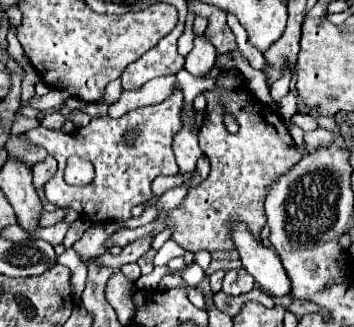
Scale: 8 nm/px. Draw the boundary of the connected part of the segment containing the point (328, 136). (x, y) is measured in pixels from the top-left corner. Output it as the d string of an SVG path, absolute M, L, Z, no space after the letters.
M318 127L316 131L310 131L310 133L304 135L304 141L306 141L312 149L322 147L322 145L330 145L334 139L336 139L336 133L326 131L326 129L320 129L320 127Z

